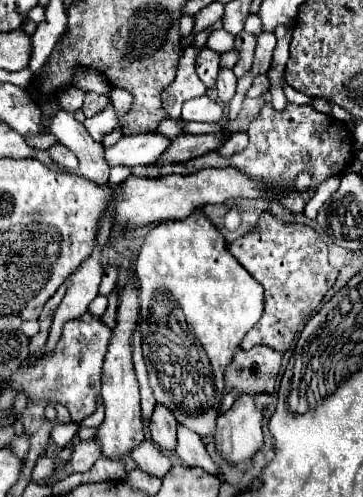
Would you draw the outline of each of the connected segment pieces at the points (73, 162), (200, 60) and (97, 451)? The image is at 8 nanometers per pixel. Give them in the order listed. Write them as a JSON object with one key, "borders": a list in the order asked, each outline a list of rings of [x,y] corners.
{"borders":[[[[53,143],[51,147],[47,147],[47,153],[51,157],[51,161],[57,165],[57,167],[67,167],[71,171],[75,171],[79,167],[79,159],[75,157],[75,153],[67,151],[67,147],[63,147],[61,143]]],[[[203,47],[196,59],[196,73],[207,88],[215,88],[219,71],[220,54]]],[[[87,439],[87,441],[79,441],[73,447],[73,455],[69,459],[69,463],[59,463],[59,475],[57,479],[63,479],[71,473],[85,473],[93,467],[93,463],[101,457],[101,447],[97,439]]]]}

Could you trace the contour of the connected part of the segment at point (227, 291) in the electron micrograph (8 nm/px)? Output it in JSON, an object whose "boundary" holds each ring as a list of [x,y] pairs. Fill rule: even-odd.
{"boundary":[[[199,209],[187,219],[163,221],[151,227],[137,257],[137,279],[143,359],[155,399],[169,407],[181,425],[191,427],[201,437],[209,437],[215,431],[217,411],[225,397],[223,371],[231,363],[245,333],[263,315],[263,287],[243,271],[243,265],[231,255],[221,231]]]}

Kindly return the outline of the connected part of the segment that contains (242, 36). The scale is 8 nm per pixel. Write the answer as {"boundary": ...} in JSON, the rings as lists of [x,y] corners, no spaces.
{"boundary":[[[241,31],[237,37],[235,37],[235,51],[239,53],[239,61],[232,68],[237,78],[243,77],[251,69],[255,43],[257,43],[257,37],[251,35],[251,33],[245,33]]]}

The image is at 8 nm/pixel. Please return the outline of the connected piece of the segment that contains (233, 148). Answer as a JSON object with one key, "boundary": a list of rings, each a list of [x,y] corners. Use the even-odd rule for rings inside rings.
{"boundary":[[[243,131],[231,133],[229,139],[223,143],[223,147],[219,149],[219,153],[221,153],[221,155],[233,155],[233,153],[237,153],[237,151],[243,151],[243,149],[247,147],[247,143],[249,143],[247,133],[243,133]]]}

